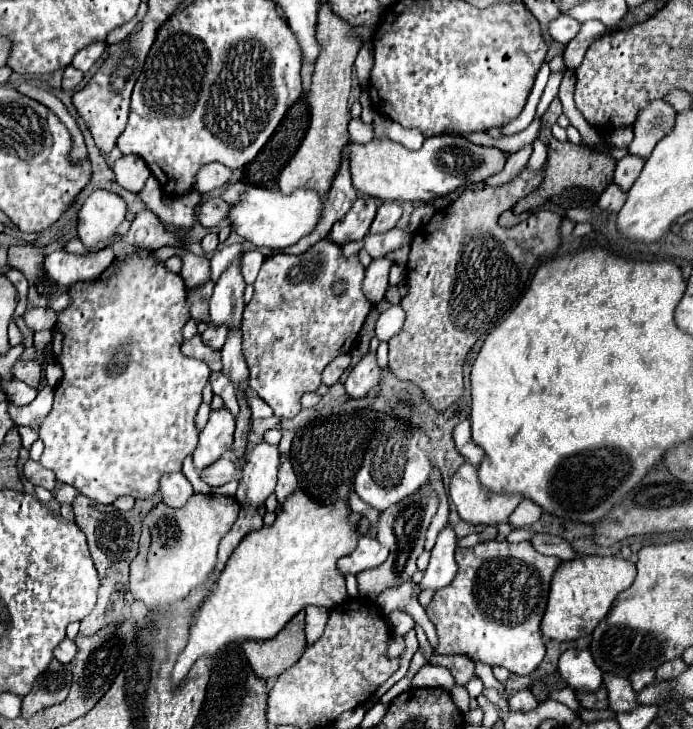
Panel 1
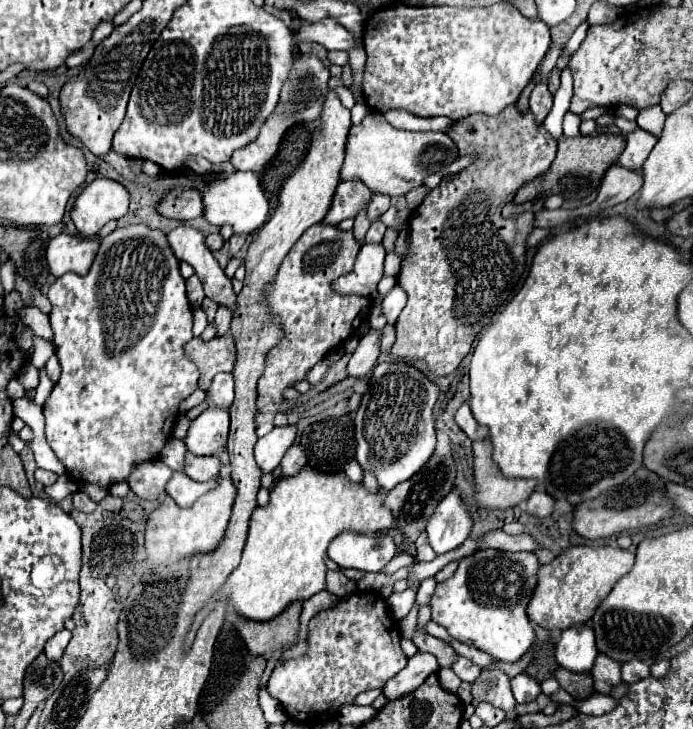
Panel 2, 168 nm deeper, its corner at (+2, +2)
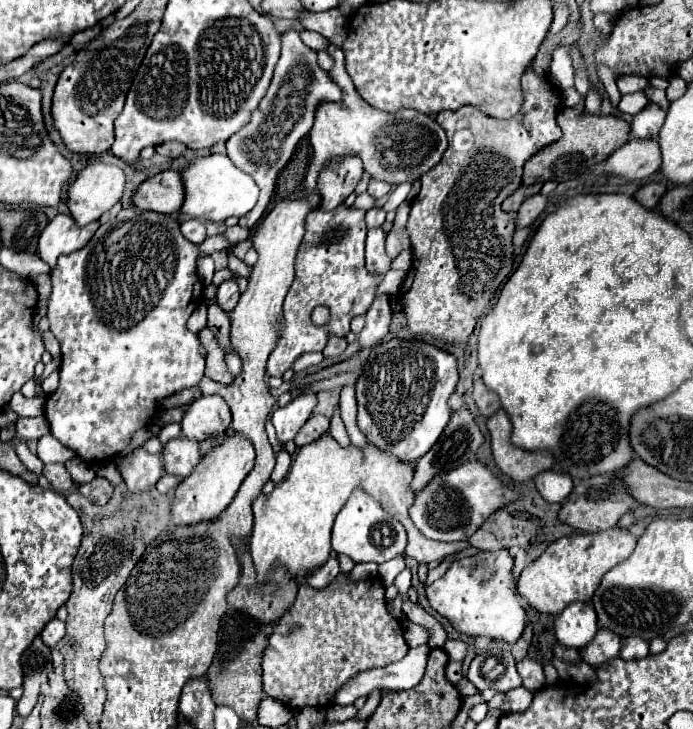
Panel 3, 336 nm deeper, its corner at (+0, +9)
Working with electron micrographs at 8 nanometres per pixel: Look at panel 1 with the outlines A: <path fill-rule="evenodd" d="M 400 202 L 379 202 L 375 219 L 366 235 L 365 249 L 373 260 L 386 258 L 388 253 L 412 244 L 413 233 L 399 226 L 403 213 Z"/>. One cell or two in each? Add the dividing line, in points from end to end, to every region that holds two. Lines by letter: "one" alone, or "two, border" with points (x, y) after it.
A: two, border (398, 226), (396, 225), (384, 232), (369, 234)

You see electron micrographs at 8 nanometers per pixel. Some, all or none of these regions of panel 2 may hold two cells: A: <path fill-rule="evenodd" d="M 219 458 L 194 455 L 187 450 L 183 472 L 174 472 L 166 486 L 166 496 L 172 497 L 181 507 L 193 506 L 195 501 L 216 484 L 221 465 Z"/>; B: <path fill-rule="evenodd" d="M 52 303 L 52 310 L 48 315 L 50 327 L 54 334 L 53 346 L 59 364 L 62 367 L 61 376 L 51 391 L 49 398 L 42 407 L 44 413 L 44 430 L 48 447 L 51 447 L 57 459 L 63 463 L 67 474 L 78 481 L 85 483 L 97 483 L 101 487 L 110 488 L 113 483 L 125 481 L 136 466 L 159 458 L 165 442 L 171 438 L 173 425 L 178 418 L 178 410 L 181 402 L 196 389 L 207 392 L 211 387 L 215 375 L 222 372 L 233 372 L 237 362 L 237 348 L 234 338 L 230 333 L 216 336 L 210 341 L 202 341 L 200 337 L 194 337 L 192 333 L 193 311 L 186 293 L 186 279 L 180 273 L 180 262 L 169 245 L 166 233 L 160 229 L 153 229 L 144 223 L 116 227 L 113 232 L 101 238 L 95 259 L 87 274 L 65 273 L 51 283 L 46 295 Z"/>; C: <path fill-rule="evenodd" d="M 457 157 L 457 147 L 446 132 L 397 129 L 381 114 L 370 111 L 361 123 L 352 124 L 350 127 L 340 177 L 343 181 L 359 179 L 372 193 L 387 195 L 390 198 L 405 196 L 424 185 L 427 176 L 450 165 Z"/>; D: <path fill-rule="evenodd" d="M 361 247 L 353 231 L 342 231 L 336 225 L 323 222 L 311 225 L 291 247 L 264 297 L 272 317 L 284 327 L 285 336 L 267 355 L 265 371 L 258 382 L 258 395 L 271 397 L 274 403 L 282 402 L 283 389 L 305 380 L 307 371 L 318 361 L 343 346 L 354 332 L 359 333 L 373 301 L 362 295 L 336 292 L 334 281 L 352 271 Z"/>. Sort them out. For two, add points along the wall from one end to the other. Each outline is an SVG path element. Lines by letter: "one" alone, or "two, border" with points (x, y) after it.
A: two, border (183, 472), (198, 481), (215, 479)
B: two, border (194, 338), (184, 346), (184, 351), (198, 369), (198, 387)
C: one
D: one

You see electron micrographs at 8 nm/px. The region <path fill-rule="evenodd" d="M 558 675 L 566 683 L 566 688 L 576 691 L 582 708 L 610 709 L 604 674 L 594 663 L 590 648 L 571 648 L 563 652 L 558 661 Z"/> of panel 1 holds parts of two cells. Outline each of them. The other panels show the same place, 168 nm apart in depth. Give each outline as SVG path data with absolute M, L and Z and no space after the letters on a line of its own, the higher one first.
M590 648L563 652L558 661L558 675L566 688L576 692L593 692L604 686L604 674L594 663Z
M605 686L593 692L576 692L576 697L581 707L584 709L610 709L608 693Z

